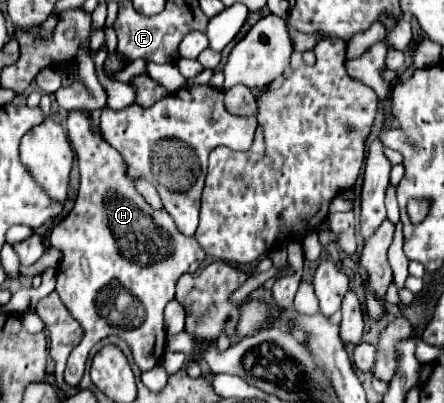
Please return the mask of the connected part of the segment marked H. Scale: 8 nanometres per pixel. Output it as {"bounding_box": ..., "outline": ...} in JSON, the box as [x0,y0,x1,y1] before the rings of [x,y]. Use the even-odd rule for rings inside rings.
{"bounding_box":[48,119,206,385],"outline":[[[82,119],[82,127],[68,127],[68,139],[80,167],[80,189],[72,211],[58,225],[54,225],[48,239],[52,247],[62,251],[62,263],[58,267],[56,283],[58,295],[84,329],[84,339],[72,351],[64,371],[64,379],[70,385],[78,385],[84,375],[84,365],[90,349],[108,335],[118,335],[130,345],[140,371],[148,371],[160,363],[166,343],[162,321],[164,307],[174,299],[178,277],[184,273],[196,273],[196,269],[206,259],[206,253],[194,237],[180,233],[166,209],[154,209],[146,203],[146,199],[136,191],[132,177],[128,175],[124,157],[102,137],[92,135],[86,119]]]}

